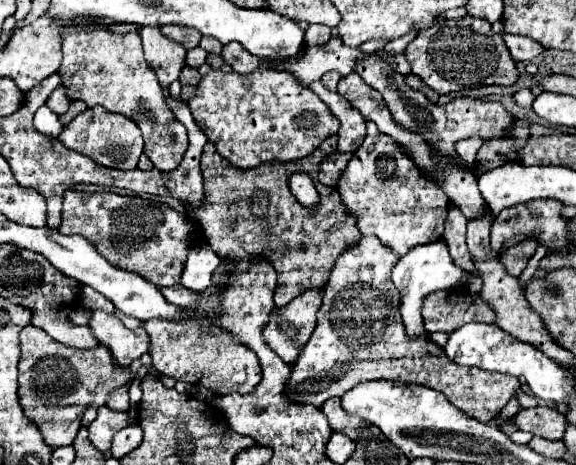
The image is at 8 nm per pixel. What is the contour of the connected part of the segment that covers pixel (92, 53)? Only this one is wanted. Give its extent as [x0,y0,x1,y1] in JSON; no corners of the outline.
[57,18,189,172]

